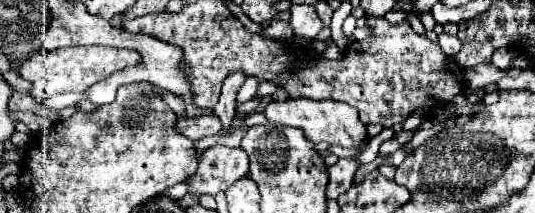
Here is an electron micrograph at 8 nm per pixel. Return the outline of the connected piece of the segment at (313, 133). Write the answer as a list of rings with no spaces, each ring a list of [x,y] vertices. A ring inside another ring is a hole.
[[[288,99],[288,101],[272,101],[268,103],[264,115],[270,123],[290,125],[304,131],[306,139],[312,143],[326,141],[328,145],[340,145],[348,149],[362,149],[368,139],[366,125],[358,119],[358,111],[348,103],[340,101],[310,101],[310,99]]]

